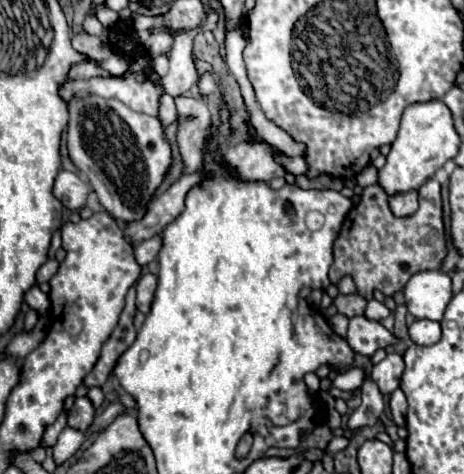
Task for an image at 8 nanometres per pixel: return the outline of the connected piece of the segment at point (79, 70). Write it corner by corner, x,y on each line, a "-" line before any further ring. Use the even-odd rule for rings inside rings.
79,62
79,64
75,64
71,70
69,70
69,76
71,78
91,78
91,76
109,76
109,72
107,70
103,70
103,68
99,68
97,64
93,64
93,62

